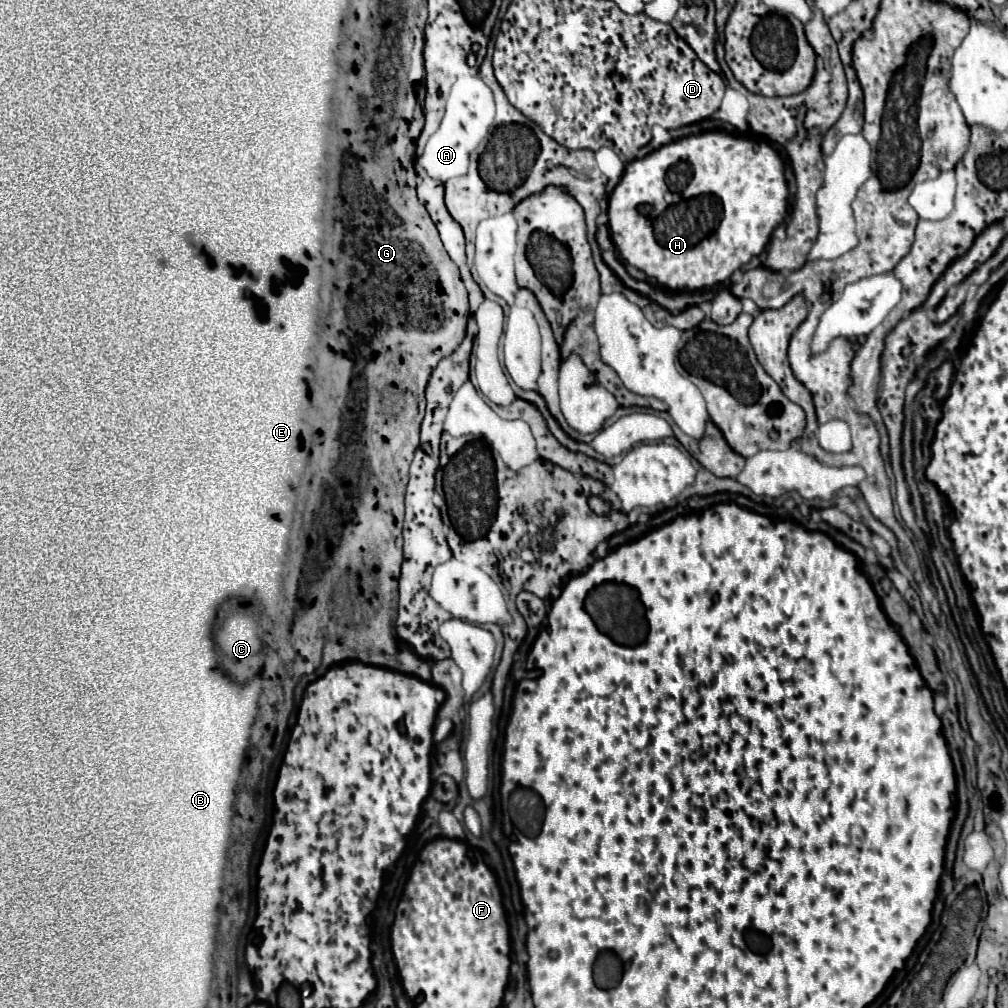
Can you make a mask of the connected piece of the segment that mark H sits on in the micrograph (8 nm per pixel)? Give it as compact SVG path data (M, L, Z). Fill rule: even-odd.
M726 131L704 133L704 135L694 135L694 137L684 137L680 141L672 141L668 145L662 145L660 149L652 151L650 155L646 155L642 159L630 161L626 165L626 171L624 171L620 183L614 187L614 191L612 191L610 199L608 199L608 219L610 219L608 225L612 229L612 243L616 245L618 255L628 265L634 265L636 269L640 269L642 273L646 273L648 279L654 279L656 283L660 283L662 287L666 287L672 293L678 293L678 291L696 293L696 291L700 291L704 287L712 287L716 283L724 283L726 279L730 279L730 275L734 271L738 271L752 257L758 257L764 251L764 247L766 247L772 231L786 217L786 209L788 209L786 197L788 197L788 187L786 187L786 179L784 179L784 163L780 159L780 155L772 149L770 143L762 141L758 145L758 149L754 149L754 141L742 139L742 137L734 137L734 135L730 135Z

